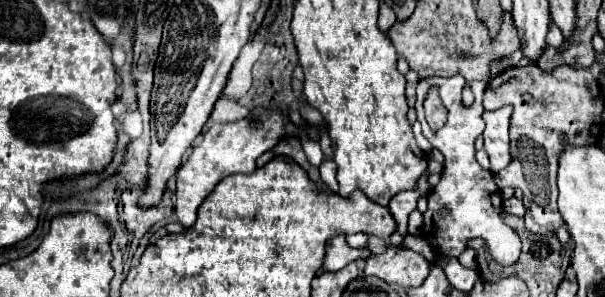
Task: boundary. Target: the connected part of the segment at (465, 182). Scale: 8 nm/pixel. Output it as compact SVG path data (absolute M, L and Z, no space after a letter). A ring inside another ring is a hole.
M432 76L432 78L422 78L416 88L416 110L418 110L418 120L422 124L422 134L428 138L428 142L434 148L438 148L444 154L444 168L442 168L440 182L428 196L428 210L424 212L422 236L430 242L432 250L436 250L444 258L458 258L466 250L470 238L484 238L484 240L492 240L492 244L496 244L496 246L512 248L512 252L516 252L516 260L518 260L520 238L502 220L502 198L500 198L498 186L494 182L494 176L488 170L484 170L474 158L474 140L484 130L482 94L484 94L486 84L478 84L478 82L470 84L472 94L474 94L474 104L468 108L462 104L464 86L466 86L466 80L462 80L462 76L452 76L452 78ZM432 84L436 84L440 88L442 104L448 110L446 124L436 132L430 130L428 122L424 120L424 108L422 108L426 90ZM442 206L450 208L452 212L448 216L440 216L438 210Z

